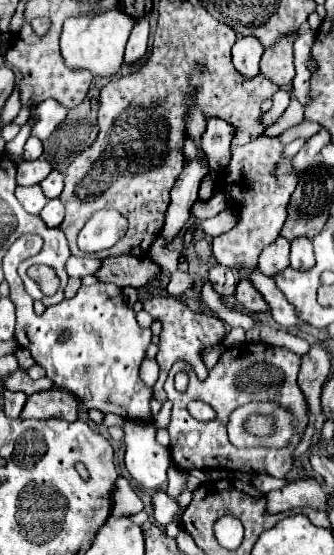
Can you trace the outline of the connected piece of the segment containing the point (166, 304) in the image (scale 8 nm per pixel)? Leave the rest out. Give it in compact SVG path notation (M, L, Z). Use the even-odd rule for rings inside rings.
M171 296L149 298L149 300L143 302L143 306L153 318L159 318L161 324L163 324L163 330L161 330L161 336L159 336L159 352L157 352L159 380L153 386L153 396L163 404L165 400L168 400L167 394L163 390L163 384L165 384L167 374L169 374L169 370L171 370L171 366L175 362L179 362L179 360L187 362L200 380L206 379L207 368L205 368L203 360L201 360L201 350L205 346L213 346L213 344L219 344L223 340L225 324L215 316L207 316L207 314L201 314L201 312L189 310L181 300L171 298Z

